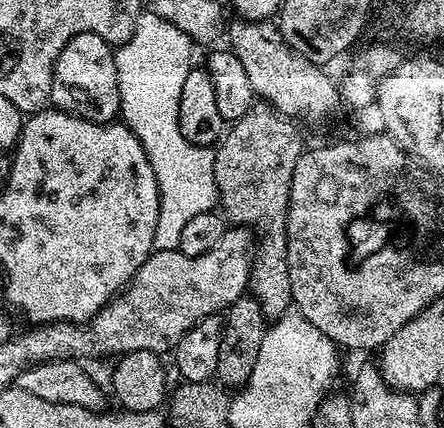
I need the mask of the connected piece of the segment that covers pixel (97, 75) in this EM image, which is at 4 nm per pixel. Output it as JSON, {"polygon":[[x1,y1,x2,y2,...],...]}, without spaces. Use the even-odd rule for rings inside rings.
{"polygon":[[97,34,74,36,54,64,51,105,87,122,115,122,120,114,118,68,113,47]]}

